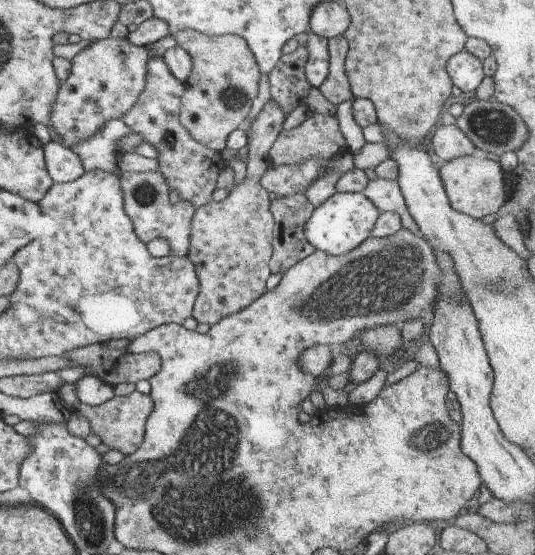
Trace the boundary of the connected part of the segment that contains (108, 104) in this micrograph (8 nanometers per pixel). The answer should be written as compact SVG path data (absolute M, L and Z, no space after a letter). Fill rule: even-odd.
M111 37L92 41L71 61L66 82L59 83L52 104L50 122L60 140L68 147L94 136L108 120L121 119L130 112L146 84L151 56L143 46L132 44L128 38Z

